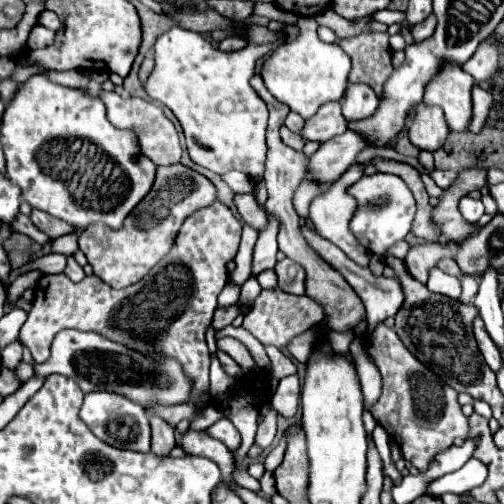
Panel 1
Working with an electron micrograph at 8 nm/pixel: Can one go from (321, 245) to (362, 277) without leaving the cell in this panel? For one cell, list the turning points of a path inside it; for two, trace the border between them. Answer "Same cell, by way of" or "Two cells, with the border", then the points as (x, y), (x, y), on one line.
Same cell, by way of (362, 276)

